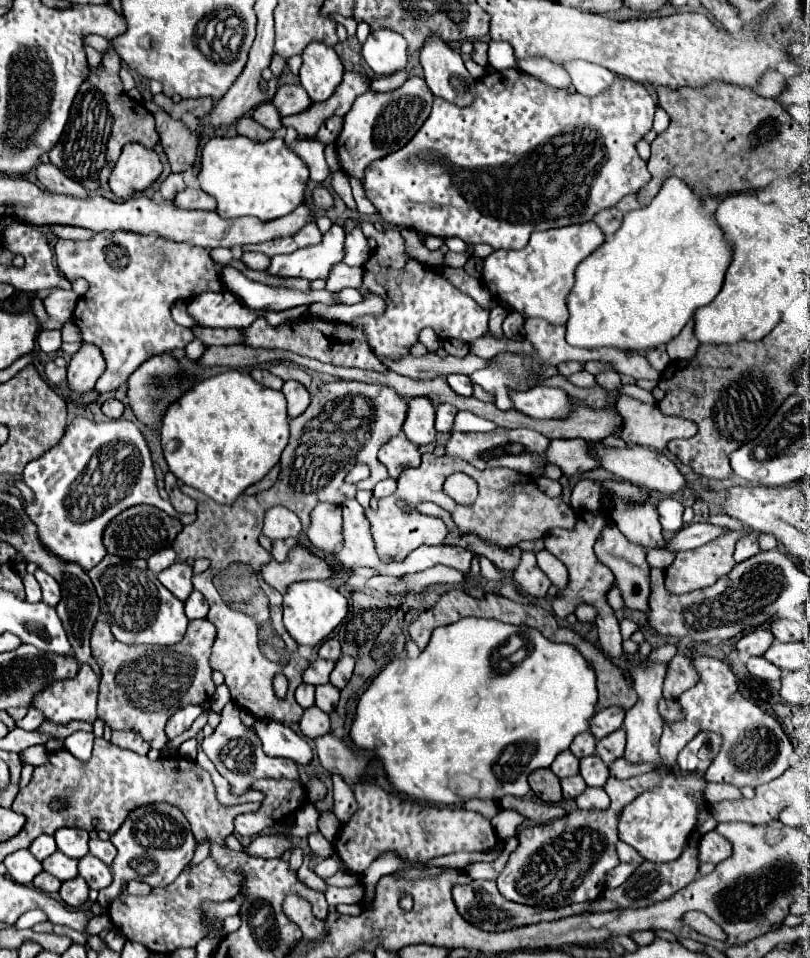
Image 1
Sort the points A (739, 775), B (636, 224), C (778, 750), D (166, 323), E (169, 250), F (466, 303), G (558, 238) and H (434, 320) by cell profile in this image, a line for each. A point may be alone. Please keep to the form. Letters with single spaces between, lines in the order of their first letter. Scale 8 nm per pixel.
A C
B
D E
F H
G

